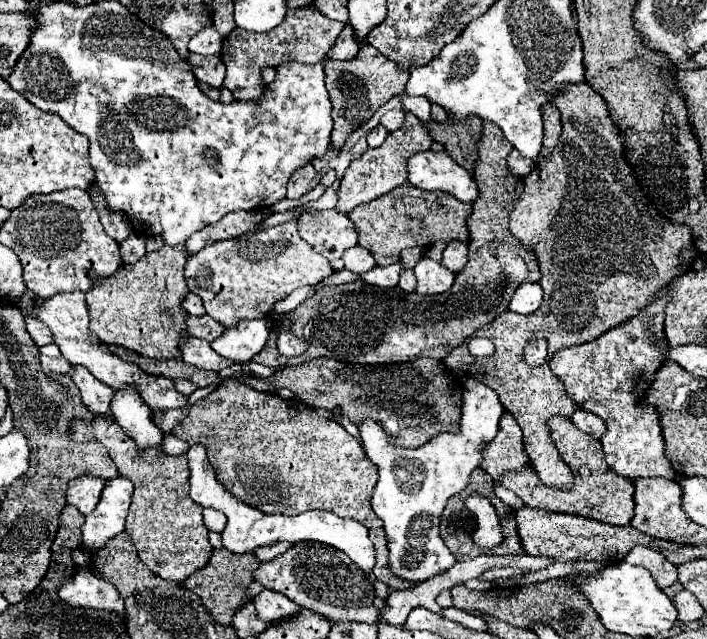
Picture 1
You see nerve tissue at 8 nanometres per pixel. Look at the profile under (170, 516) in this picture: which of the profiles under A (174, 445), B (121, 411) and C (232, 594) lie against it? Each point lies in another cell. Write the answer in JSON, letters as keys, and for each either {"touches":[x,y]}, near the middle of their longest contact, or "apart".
{"A":{"touches":[169,454]},"B":{"touches":[130,436]},"C":{"touches":[199,568]}}

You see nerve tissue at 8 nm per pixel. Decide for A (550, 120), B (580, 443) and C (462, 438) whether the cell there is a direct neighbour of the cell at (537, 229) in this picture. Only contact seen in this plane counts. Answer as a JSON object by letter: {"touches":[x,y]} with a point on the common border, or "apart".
{"A":{"touches":[559,134]},"B":{"touches":[558,454]},"C":{"touches":[490,388]}}

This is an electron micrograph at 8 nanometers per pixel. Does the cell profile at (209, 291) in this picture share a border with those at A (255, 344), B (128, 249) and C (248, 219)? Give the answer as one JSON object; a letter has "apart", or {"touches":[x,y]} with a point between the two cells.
{"A":{"touches":[245,319]},"B":"apart","C":{"touches":[223,240]}}

